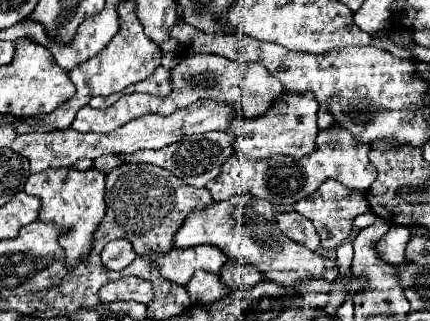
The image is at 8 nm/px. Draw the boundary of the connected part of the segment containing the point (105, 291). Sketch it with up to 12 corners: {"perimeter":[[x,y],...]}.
{"perimeter":[[125,277],[101,287],[101,303],[153,299],[151,283]]}

